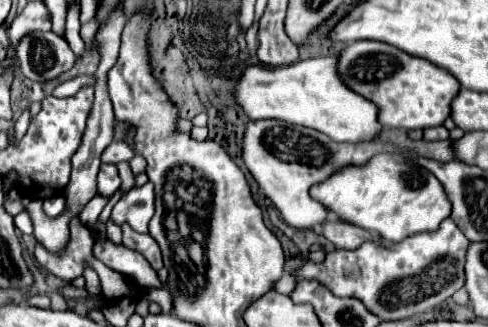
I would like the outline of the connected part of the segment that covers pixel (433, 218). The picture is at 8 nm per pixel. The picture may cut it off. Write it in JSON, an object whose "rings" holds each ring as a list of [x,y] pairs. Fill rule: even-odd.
{"rings":[[[375,156],[367,166],[343,168],[323,184],[315,184],[311,196],[325,204],[325,208],[331,208],[341,220],[375,232],[389,242],[401,242],[421,232],[435,232],[451,214],[451,202],[441,182],[429,170],[411,164],[403,156]]]}

